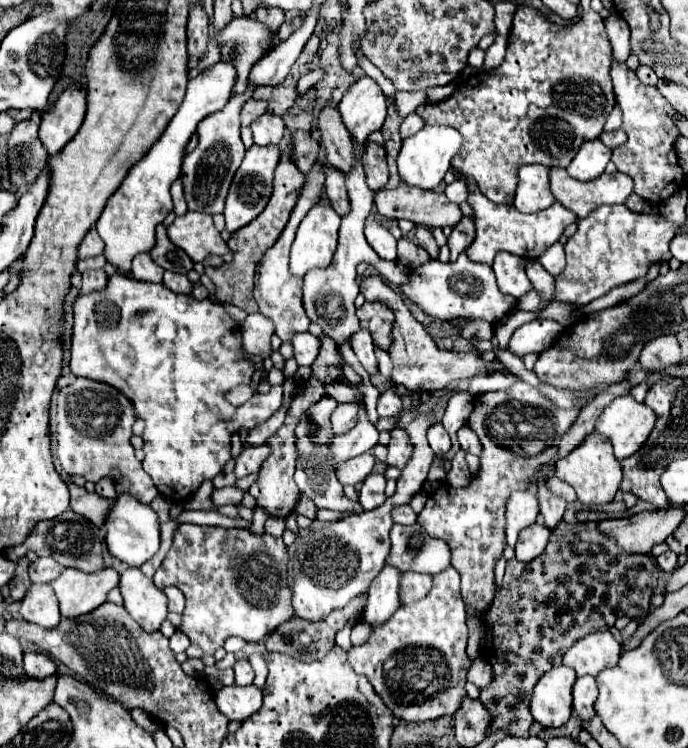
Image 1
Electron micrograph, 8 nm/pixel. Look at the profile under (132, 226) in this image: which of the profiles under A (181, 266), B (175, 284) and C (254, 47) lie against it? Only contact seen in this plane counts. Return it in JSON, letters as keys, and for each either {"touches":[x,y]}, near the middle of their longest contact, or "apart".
{"A":{"touches":[154,236]},"B":"apart","C":{"touches":[236,72]}}

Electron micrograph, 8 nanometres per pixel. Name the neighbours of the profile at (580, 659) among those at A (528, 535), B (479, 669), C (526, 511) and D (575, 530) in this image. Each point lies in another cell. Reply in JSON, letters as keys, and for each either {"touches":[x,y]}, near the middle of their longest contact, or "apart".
{"A":"apart","B":"apart","C":"apart","D":{"touches":[580,639]}}

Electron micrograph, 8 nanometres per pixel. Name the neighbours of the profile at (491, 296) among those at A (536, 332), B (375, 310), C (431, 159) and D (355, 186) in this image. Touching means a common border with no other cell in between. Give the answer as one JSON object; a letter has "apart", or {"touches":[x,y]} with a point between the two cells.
{"A":"apart","B":"apart","C":"apart","D":{"touches":[408,278]}}

